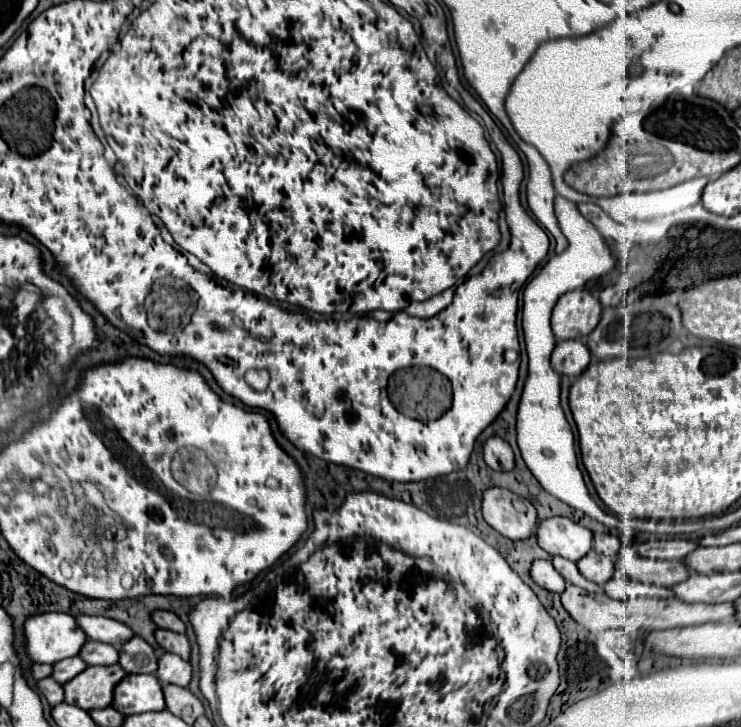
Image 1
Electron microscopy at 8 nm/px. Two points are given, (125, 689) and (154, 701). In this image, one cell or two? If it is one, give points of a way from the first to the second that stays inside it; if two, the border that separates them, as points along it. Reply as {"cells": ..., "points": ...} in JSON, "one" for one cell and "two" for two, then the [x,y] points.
{"cells":"one","points":[[139,692]]}

